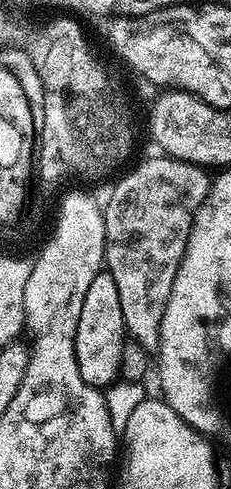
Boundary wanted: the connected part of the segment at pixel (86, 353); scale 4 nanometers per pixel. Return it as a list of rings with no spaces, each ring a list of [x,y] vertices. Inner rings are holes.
[[[101,271],[98,275],[94,275],[94,280],[86,290],[86,300],[82,303],[82,316],[78,319],[76,332],[78,371],[88,385],[103,390],[119,378],[125,340],[122,299],[118,299],[118,287],[114,283],[114,275]]]

